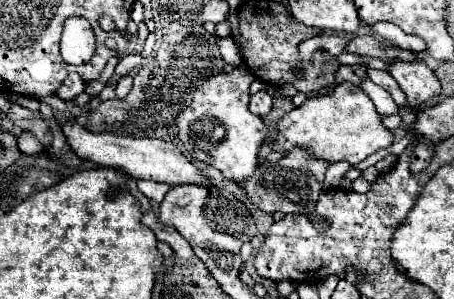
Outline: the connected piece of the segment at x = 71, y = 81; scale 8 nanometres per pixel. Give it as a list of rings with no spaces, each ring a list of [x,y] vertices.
[[[69,73],[65,79],[63,79],[63,85],[57,89],[57,97],[61,97],[63,101],[71,101],[75,99],[77,95],[81,95],[85,91],[85,83],[83,79],[77,75],[77,73]]]

